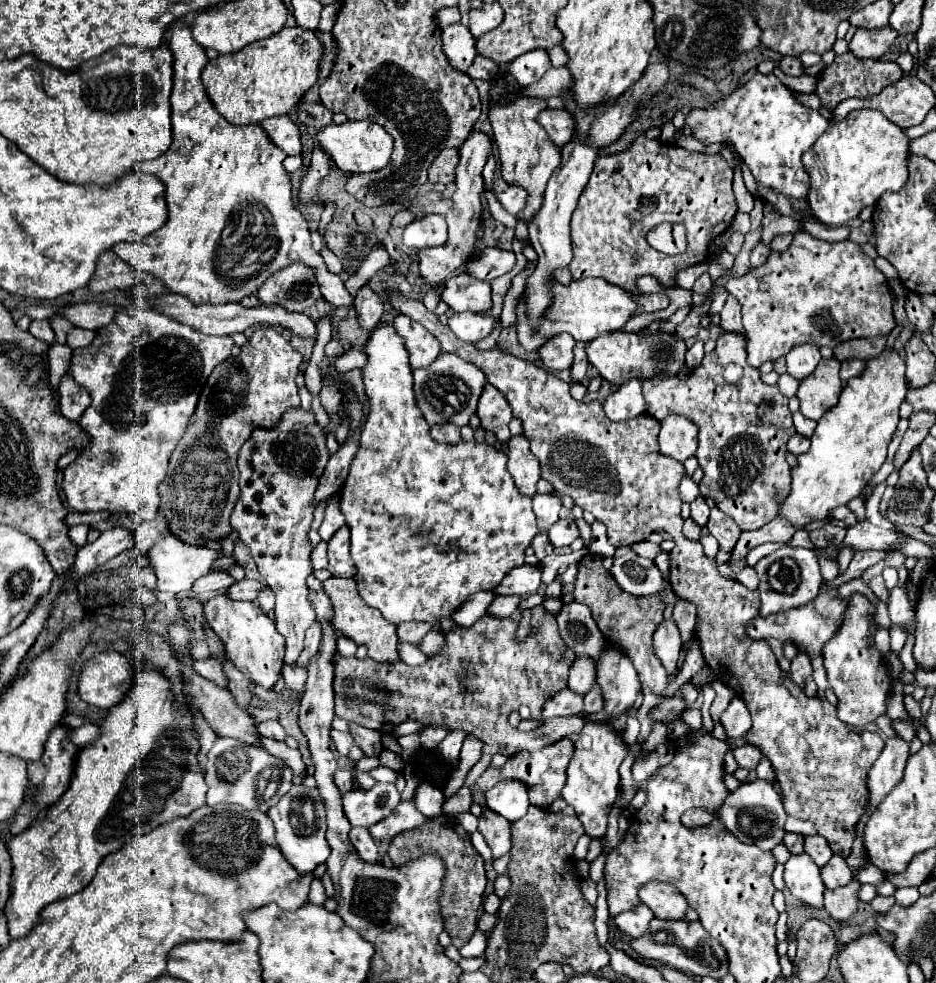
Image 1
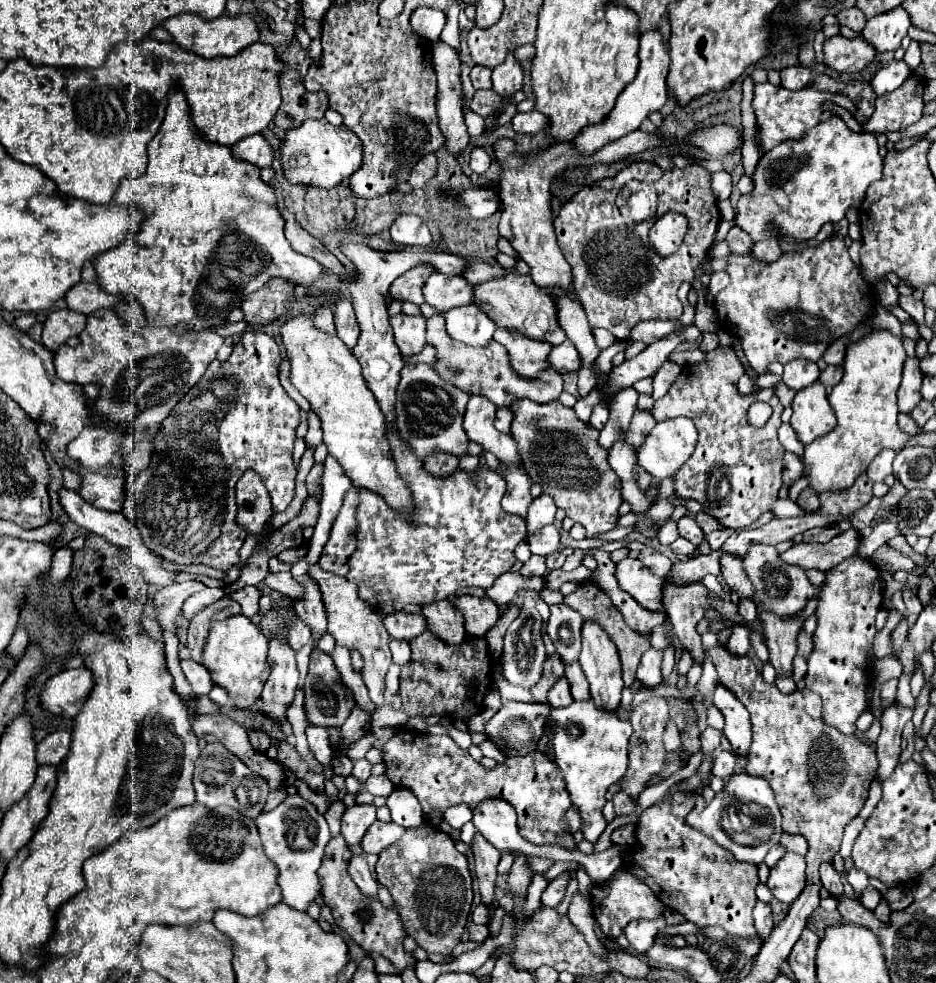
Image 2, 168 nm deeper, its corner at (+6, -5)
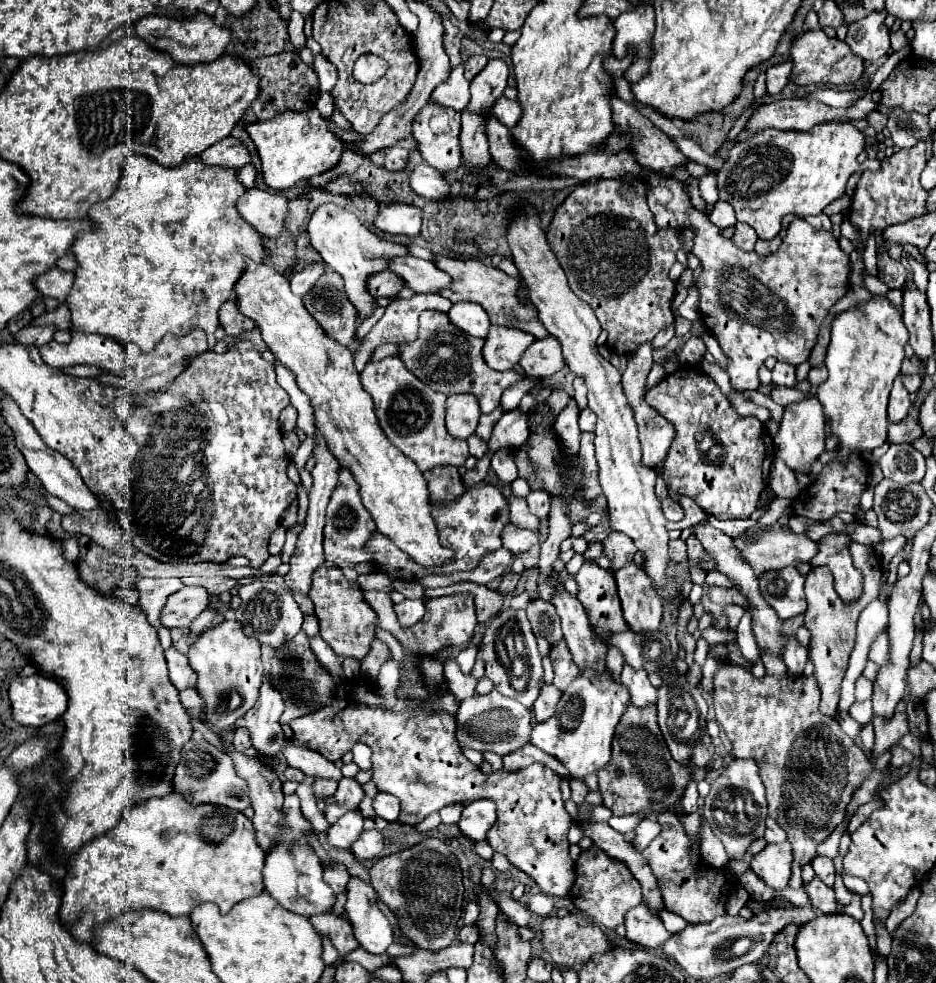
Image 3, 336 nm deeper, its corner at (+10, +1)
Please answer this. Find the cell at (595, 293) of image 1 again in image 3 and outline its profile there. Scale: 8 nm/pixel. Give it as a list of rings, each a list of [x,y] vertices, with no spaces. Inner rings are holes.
[[[435,256],[433,264],[439,270],[443,270],[443,272],[447,272],[451,276],[451,286],[439,290],[441,296],[449,298],[451,302],[467,300],[467,302],[481,304],[487,310],[491,322],[497,324],[497,326],[507,326],[507,328],[515,328],[517,326],[517,330],[521,328],[523,332],[529,332],[535,338],[549,336],[547,330],[543,328],[543,324],[537,318],[537,310],[533,306],[523,306],[517,300],[517,296],[515,296],[515,290],[519,288],[519,280],[517,278],[511,278],[505,272],[501,272],[499,268],[485,266],[483,262],[477,262],[477,260],[453,260],[453,258],[445,258],[445,256]]]

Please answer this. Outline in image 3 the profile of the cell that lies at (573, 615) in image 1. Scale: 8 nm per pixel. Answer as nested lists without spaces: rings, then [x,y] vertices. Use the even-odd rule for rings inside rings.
[[[539,598],[531,600],[525,608],[531,630],[537,638],[545,638],[549,644],[555,644],[563,638],[559,616],[555,614],[555,606],[549,602],[539,602]]]

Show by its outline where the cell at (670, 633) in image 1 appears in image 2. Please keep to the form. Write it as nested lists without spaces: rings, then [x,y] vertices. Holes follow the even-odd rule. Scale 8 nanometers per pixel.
[[[649,648],[643,658],[641,664],[637,668],[637,678],[647,686],[647,688],[655,688],[663,682],[661,676],[661,662],[663,662],[663,650],[659,648]]]

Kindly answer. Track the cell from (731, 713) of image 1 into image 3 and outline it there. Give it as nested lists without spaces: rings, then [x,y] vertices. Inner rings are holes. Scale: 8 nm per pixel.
[[[693,780],[693,782],[689,782],[689,786],[687,786],[687,790],[685,790],[683,798],[681,798],[681,812],[683,814],[697,812],[697,798],[699,798],[699,794],[697,794],[697,782]]]

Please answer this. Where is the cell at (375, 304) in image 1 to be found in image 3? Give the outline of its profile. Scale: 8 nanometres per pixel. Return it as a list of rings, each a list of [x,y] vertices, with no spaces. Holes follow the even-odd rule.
[[[325,268],[313,290],[303,298],[303,304],[329,338],[343,346],[353,344],[357,310],[347,300],[339,274]]]

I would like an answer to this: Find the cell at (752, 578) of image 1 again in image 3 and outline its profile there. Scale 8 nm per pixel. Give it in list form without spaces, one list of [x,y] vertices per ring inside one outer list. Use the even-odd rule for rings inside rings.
[[[745,612],[745,616],[741,618],[741,622],[737,626],[737,644],[739,644],[739,650],[745,658],[745,662],[755,664],[761,658],[761,650],[755,642],[753,632],[751,632],[751,616],[747,612]]]

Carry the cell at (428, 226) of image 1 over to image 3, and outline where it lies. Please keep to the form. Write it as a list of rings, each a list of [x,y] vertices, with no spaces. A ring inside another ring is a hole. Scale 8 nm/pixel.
[[[391,202],[387,204],[373,222],[379,230],[389,234],[405,234],[419,236],[421,230],[421,210],[411,204]]]

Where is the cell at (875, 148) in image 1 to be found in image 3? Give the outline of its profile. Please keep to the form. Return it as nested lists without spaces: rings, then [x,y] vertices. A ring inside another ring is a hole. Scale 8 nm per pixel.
[[[849,122],[823,124],[823,126],[815,126],[815,130],[809,130],[809,132],[783,132],[783,130],[755,132],[753,136],[737,142],[729,150],[729,156],[723,168],[715,172],[719,200],[729,202],[735,210],[737,222],[745,222],[751,228],[755,228],[759,238],[773,238],[779,234],[781,218],[785,214],[795,214],[801,218],[809,214],[821,214],[827,204],[845,196],[845,184],[855,170],[878,170],[881,161],[877,158],[867,158],[859,165],[857,156],[863,152],[863,148],[865,148],[863,132],[859,132]]]

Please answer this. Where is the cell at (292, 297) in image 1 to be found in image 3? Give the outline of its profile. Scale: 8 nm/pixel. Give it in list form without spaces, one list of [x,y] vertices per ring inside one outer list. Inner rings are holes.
[[[227,300],[219,308],[219,324],[225,328],[225,332],[229,336],[239,336],[239,334],[255,328],[255,324],[249,318],[243,318],[243,314],[239,314],[235,310],[235,300]]]

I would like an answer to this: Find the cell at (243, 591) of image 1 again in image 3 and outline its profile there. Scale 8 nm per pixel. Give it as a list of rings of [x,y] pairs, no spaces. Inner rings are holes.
[[[183,586],[171,594],[163,606],[161,626],[163,628],[187,628],[199,614],[201,602],[207,602],[209,596],[201,586]]]

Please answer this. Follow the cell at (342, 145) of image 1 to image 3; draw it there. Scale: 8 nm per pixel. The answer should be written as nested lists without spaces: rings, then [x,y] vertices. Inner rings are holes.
[[[285,110],[271,120],[257,120],[245,126],[249,138],[253,140],[257,154],[261,158],[261,174],[269,188],[285,190],[295,186],[303,178],[323,174],[337,166],[343,154],[343,142],[335,138],[329,130],[329,122],[321,118],[319,110]]]

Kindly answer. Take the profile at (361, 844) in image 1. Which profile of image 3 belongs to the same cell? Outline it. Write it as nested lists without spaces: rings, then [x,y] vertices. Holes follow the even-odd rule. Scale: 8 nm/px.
[[[351,878],[347,884],[345,918],[353,928],[353,938],[363,950],[383,954],[393,942],[393,930],[385,914],[377,908],[375,896],[377,894],[369,884],[359,878]]]

